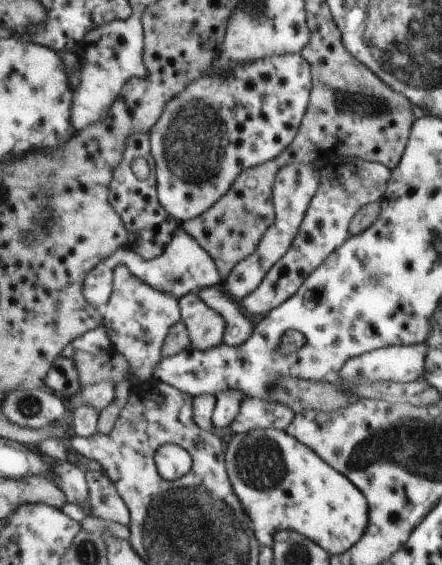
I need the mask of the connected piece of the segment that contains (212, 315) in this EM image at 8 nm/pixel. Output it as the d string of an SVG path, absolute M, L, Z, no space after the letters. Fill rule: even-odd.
M197 292L189 293L179 298L180 317L193 349L207 351L215 345L221 345L224 337L224 317L217 313L203 299L197 297Z

